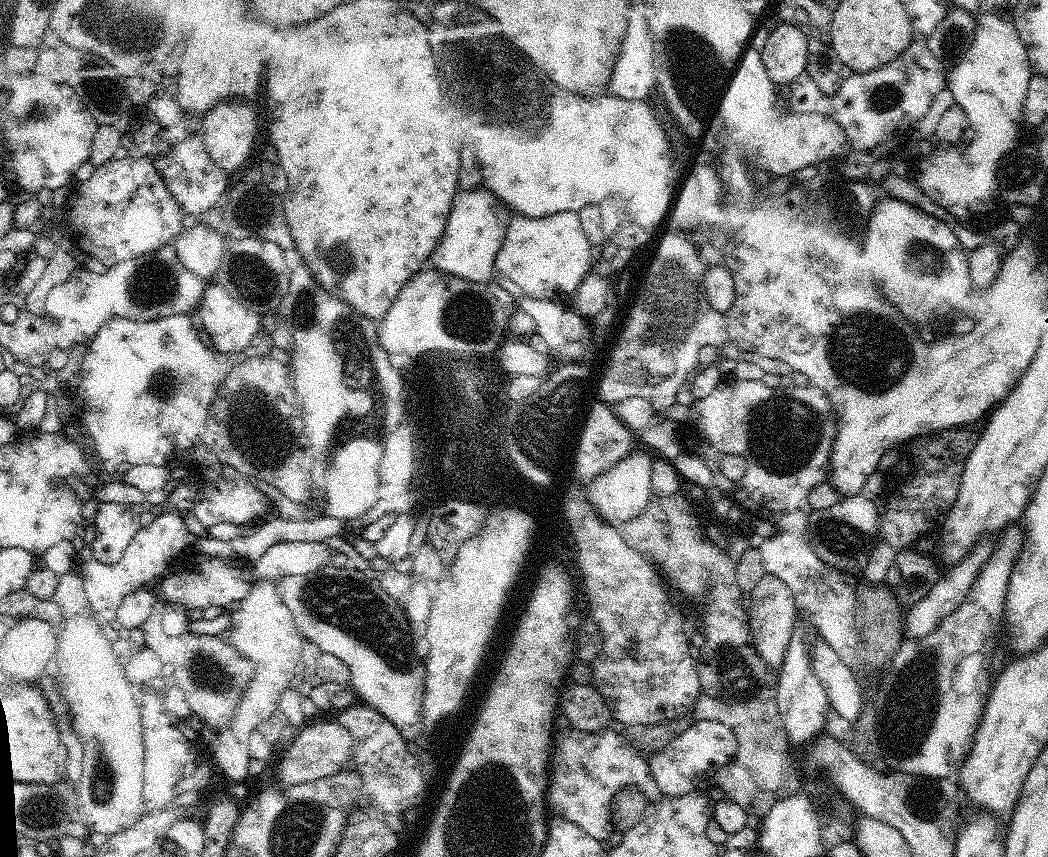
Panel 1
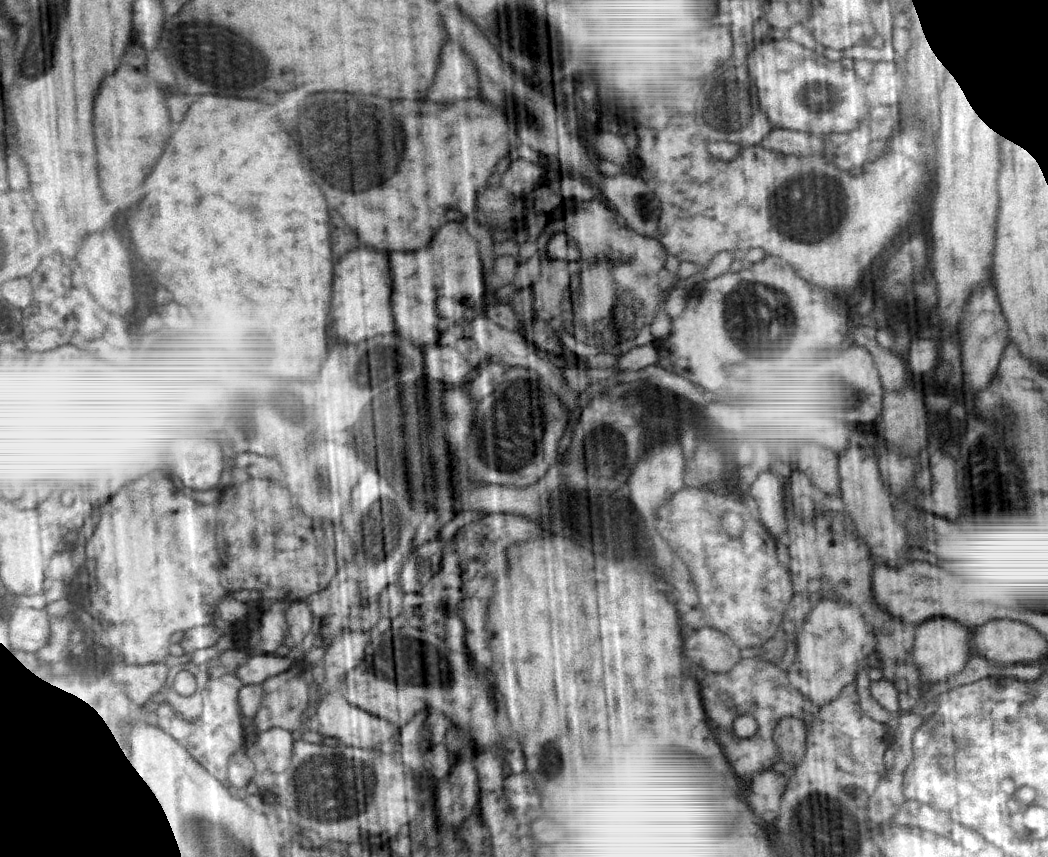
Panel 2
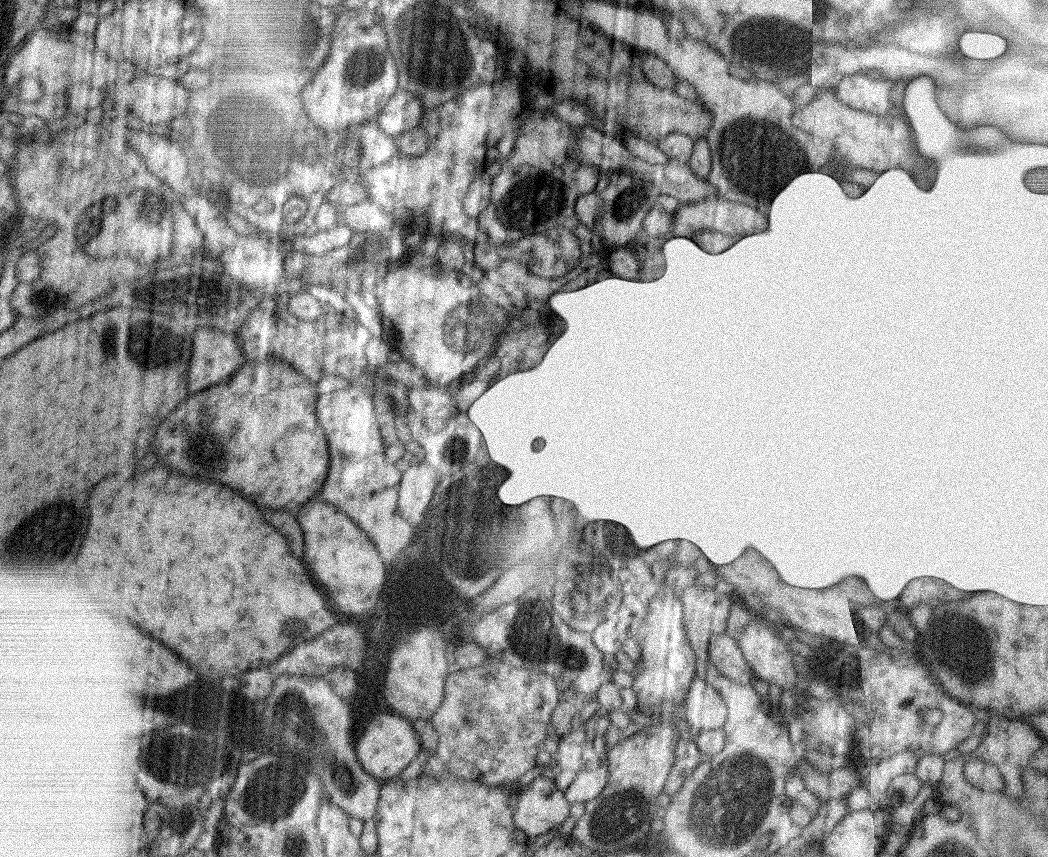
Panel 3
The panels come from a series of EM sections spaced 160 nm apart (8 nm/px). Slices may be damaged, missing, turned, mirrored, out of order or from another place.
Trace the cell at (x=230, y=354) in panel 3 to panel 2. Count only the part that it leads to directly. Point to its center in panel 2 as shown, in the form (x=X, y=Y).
(x=456, y=78)

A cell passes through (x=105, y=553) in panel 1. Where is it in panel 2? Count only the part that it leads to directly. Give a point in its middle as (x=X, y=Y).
(x=190, y=709)

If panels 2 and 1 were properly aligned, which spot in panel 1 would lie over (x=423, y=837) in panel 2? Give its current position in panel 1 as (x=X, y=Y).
(x=279, y=762)

